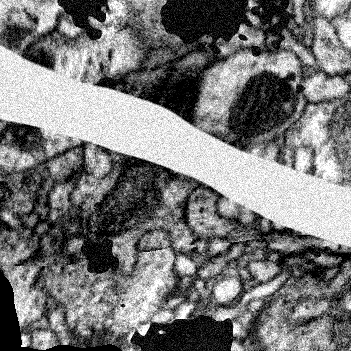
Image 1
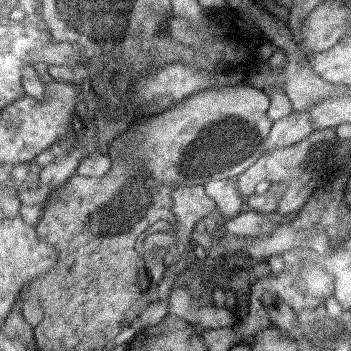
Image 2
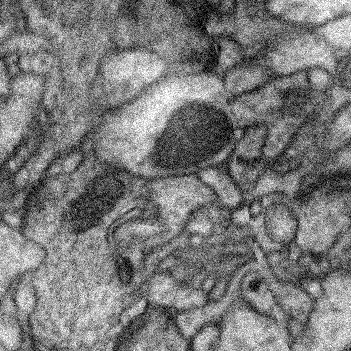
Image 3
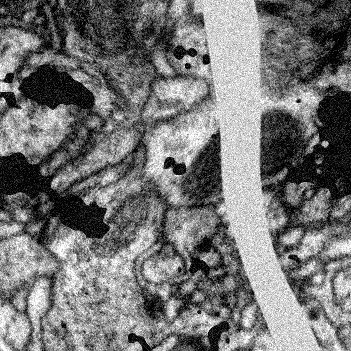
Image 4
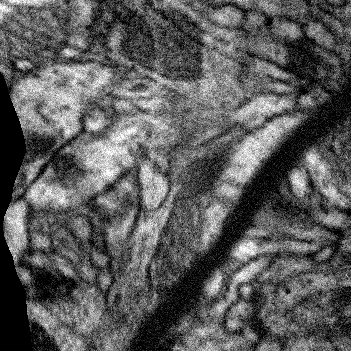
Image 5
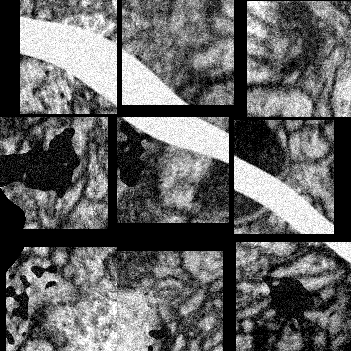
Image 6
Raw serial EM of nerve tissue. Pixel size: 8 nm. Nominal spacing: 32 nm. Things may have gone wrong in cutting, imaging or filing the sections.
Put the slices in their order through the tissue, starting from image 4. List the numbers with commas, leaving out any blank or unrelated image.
4, 3, 2, 6, 5, 1

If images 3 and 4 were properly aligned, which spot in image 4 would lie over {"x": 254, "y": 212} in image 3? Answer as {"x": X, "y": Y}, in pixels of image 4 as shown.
{"x": 318, "y": 281}

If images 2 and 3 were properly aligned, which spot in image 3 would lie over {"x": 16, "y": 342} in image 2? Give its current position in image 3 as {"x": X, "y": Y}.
{"x": 11, "y": 329}

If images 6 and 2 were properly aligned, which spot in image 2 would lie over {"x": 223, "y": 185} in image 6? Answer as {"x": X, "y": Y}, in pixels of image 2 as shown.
{"x": 197, "y": 162}

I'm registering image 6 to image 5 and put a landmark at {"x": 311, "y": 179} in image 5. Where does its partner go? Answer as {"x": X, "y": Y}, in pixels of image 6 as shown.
{"x": 316, "y": 201}

